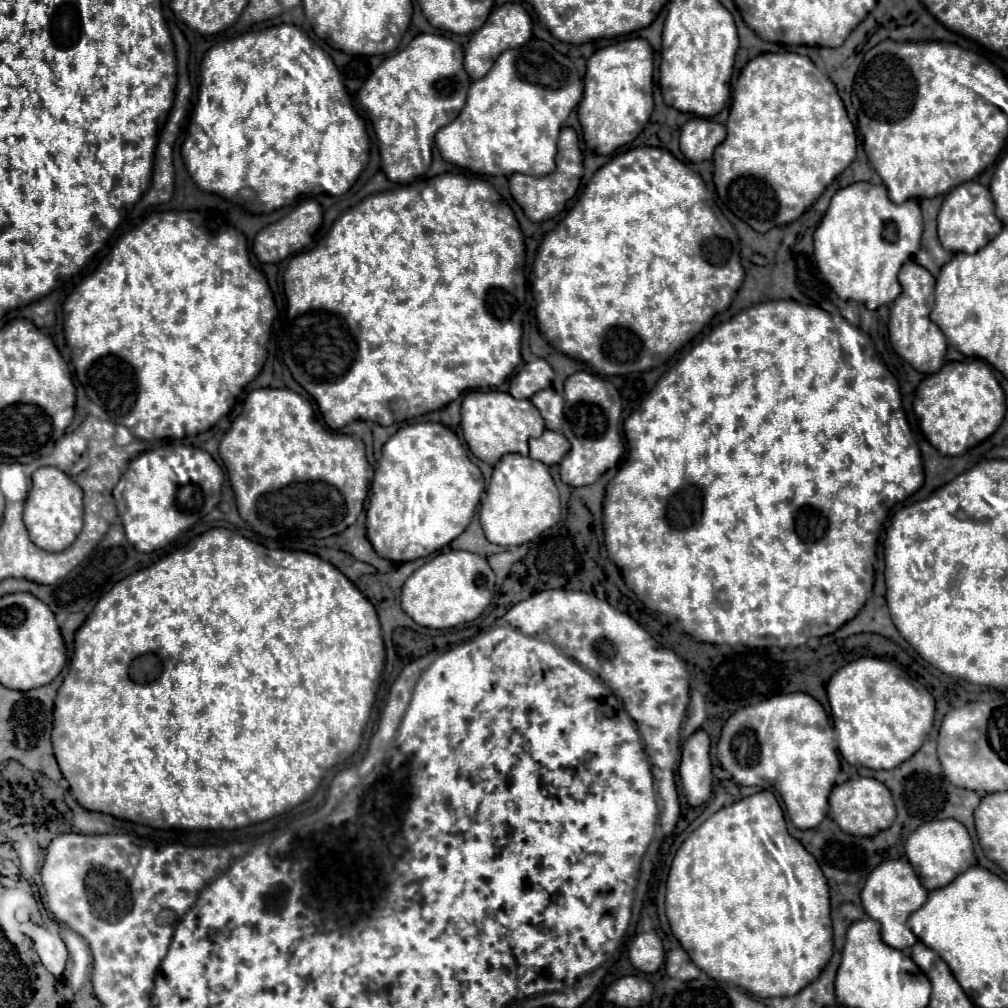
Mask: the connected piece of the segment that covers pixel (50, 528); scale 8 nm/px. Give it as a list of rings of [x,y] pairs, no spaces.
[[[43,466],[35,470],[33,486],[25,500],[23,522],[35,546],[47,552],[61,552],[69,548],[83,528],[83,490],[59,468]]]

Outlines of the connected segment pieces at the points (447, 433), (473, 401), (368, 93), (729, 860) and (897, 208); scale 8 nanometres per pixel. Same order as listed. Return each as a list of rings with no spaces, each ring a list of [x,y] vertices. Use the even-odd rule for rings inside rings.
[[[417,422],[399,428],[383,446],[383,456],[371,482],[367,508],[367,538],[381,558],[409,562],[425,558],[451,544],[469,526],[477,504],[481,502],[485,482],[481,470],[469,460],[455,432],[439,422]]]
[[[467,392],[461,404],[461,428],[465,442],[469,450],[483,462],[495,464],[501,456],[509,452],[517,452],[521,456],[529,454],[527,440],[537,438],[543,434],[545,424],[543,418],[539,416],[539,410],[531,404],[531,400],[517,400],[507,392]]]
[[[419,34],[401,52],[385,58],[361,86],[357,100],[373,124],[383,172],[391,182],[409,184],[429,170],[435,132],[459,116],[469,84],[461,44],[439,34]]]
[[[757,792],[749,797],[721,808],[711,818],[707,818],[677,850],[675,860],[671,864],[666,882],[665,909],[671,930],[675,938],[681,942],[681,946],[687,950],[691,960],[705,970],[711,978],[717,982],[727,982],[735,988],[743,988],[755,996],[771,998],[771,996],[795,996],[799,990],[803,990],[807,984],[811,984],[821,970],[827,966],[827,962],[833,956],[833,928],[831,928],[831,902],[829,902],[829,886],[827,880],[817,864],[817,860],[801,846],[799,840],[795,840],[785,826],[783,810],[777,802],[777,798],[769,792]]]
[[[855,182],[833,194],[827,212],[813,234],[813,256],[821,276],[829,282],[831,290],[841,300],[855,300],[865,304],[869,310],[877,310],[879,306],[891,304],[901,294],[897,274],[903,262],[919,252],[921,232],[923,232],[923,218],[917,200],[895,204],[887,198],[887,188],[883,184]]]

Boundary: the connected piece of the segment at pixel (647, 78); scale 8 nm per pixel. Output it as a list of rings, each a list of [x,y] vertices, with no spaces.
[[[627,38],[599,48],[587,60],[579,122],[585,144],[597,154],[613,154],[619,146],[633,142],[649,122],[653,102],[653,50],[645,38]]]

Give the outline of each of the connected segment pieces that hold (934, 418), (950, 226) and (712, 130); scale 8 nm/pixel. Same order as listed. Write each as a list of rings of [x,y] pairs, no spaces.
[[[985,360],[947,362],[915,392],[915,412],[927,440],[945,456],[961,456],[989,438],[1005,416],[1005,394]]]
[[[971,180],[971,182],[963,182],[957,188],[953,188],[939,210],[937,216],[937,230],[939,230],[939,240],[941,246],[949,252],[969,252],[973,254],[975,250],[983,248],[987,242],[991,242],[991,238],[995,238],[1001,232],[1003,224],[1001,220],[995,216],[995,202],[993,196],[989,192],[987,186]]]
[[[691,118],[681,128],[681,152],[691,162],[703,162],[713,156],[713,150],[725,138],[725,126],[705,120]]]

